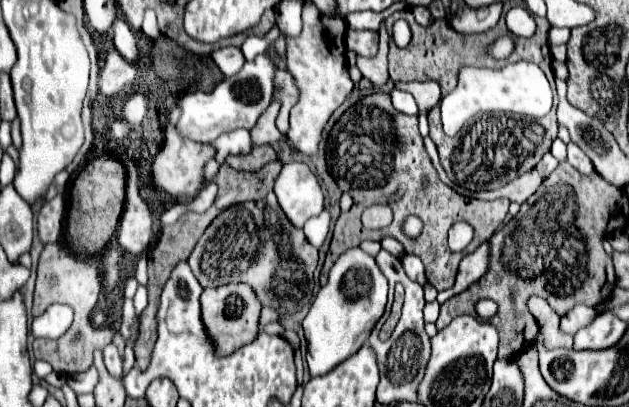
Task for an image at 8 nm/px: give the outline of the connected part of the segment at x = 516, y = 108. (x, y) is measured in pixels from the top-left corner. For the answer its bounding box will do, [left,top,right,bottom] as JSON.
[442,63,552,135]

